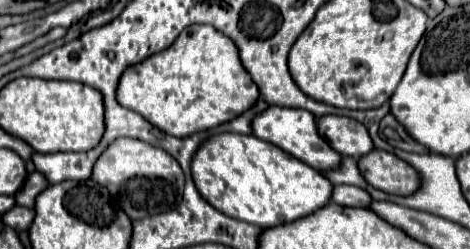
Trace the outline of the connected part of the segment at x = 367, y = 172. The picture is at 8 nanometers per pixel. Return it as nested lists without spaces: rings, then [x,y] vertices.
[[[373,149],[359,159],[363,177],[377,189],[393,195],[413,195],[421,187],[421,175],[397,155]]]

